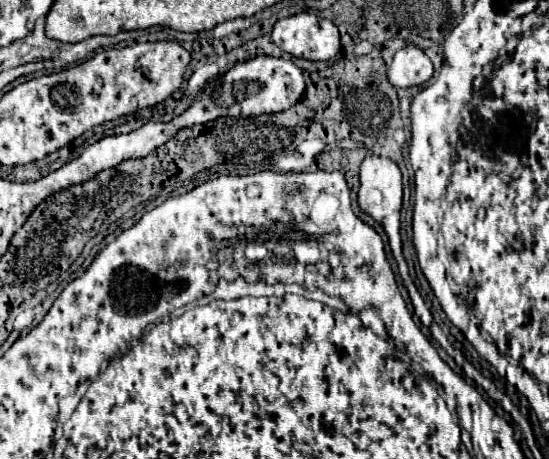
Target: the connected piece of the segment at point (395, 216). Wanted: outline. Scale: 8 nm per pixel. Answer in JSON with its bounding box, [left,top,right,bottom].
[358,155,432,327]

